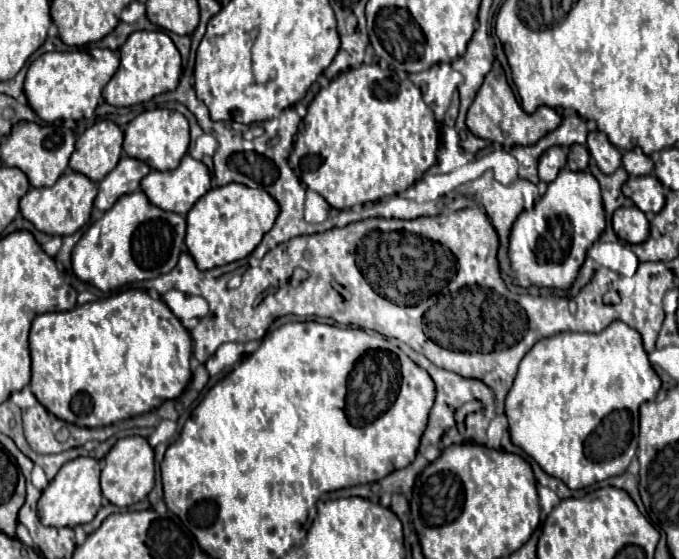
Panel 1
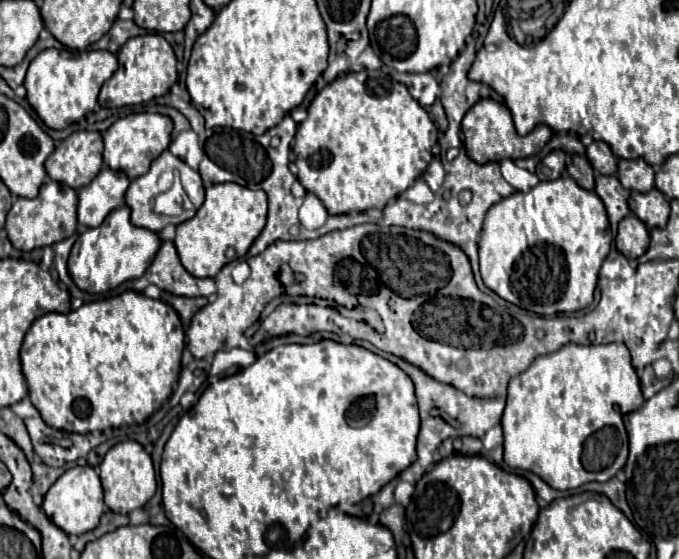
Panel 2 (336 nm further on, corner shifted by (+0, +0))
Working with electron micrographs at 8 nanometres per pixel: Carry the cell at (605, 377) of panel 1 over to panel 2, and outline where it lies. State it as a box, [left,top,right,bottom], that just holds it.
[502,343,644,489]

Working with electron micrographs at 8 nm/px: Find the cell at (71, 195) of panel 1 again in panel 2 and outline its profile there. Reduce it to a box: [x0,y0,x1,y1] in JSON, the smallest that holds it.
[6,179,78,251]

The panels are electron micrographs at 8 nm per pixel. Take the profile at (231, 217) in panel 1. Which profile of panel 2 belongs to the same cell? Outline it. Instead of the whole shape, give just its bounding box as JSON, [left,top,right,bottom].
[174,183,268,277]

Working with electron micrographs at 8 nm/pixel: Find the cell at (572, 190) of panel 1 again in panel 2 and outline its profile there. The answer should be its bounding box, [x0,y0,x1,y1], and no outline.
[478,177,612,315]

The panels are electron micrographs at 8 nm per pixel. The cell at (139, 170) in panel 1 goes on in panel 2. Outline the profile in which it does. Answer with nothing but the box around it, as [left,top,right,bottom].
[78,167,130,227]

